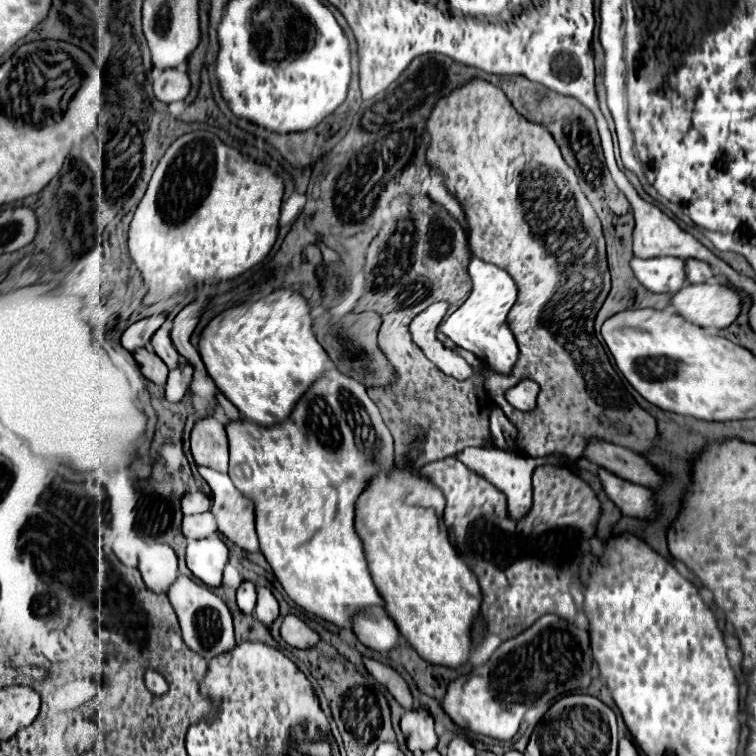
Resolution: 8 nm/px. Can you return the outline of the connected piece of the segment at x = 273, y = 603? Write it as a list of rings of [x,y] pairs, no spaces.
[[[264,587],[258,589],[258,603],[256,603],[254,613],[256,613],[256,619],[258,619],[262,625],[266,625],[266,627],[270,627],[270,625],[278,619],[278,615],[280,615],[280,611],[278,611],[278,601],[276,601],[274,595],[272,595],[268,589],[264,589]]]

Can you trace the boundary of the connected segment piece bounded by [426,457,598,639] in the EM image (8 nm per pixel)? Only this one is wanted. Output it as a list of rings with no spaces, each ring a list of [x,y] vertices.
[[[446,457],[426,465],[426,473],[434,485],[438,485],[446,497],[444,523],[448,527],[448,535],[458,555],[470,569],[476,573],[478,583],[482,587],[484,605],[482,615],[486,619],[488,631],[496,633],[502,639],[510,639],[516,633],[528,629],[536,619],[546,613],[554,613],[572,621],[576,615],[576,605],[570,595],[570,579],[574,575],[586,575],[594,569],[594,555],[590,553],[590,539],[596,531],[596,495],[594,491],[570,469],[554,467],[554,465],[538,465],[532,475],[534,485],[534,505],[532,511],[522,519],[514,521],[506,513],[506,497],[500,489],[496,489],[490,481],[484,481],[472,469],[466,469],[462,461],[456,457]]]

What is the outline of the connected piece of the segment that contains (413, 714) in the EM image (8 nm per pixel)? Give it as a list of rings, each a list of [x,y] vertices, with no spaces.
[[[412,709],[412,711],[406,711],[402,721],[400,721],[400,727],[404,731],[404,737],[406,737],[406,745],[408,749],[414,753],[414,751],[430,751],[430,749],[436,749],[438,745],[438,735],[434,731],[434,719],[428,711],[424,709]]]

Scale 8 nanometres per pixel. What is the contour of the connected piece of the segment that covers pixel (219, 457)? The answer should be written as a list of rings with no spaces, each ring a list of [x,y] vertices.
[[[214,417],[200,419],[192,429],[190,443],[196,465],[204,465],[220,473],[228,471],[228,439],[220,421]]]

